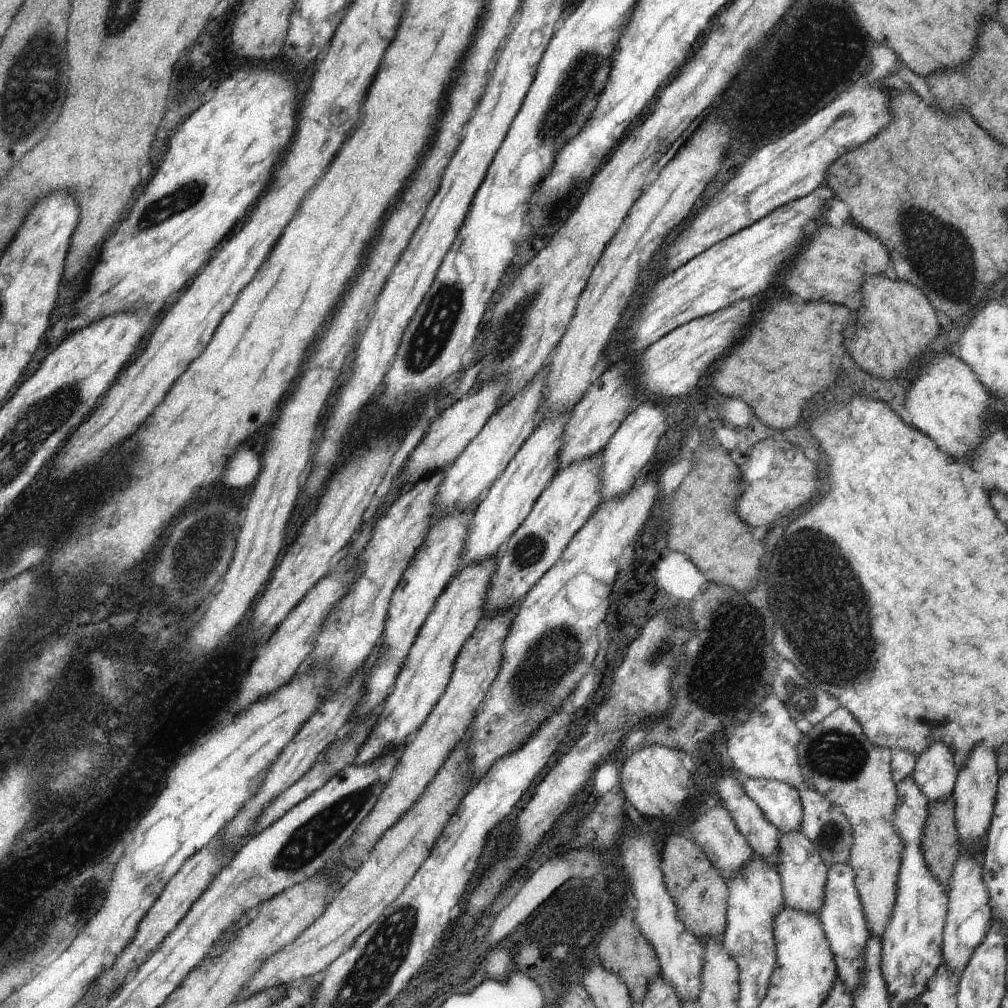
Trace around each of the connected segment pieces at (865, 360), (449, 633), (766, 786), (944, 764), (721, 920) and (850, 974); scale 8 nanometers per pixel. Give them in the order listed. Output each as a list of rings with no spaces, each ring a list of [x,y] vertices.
[[[884,274],[869,276],[859,288],[859,292],[861,292],[861,308],[852,313],[849,324],[841,331],[841,342],[853,360],[854,366],[869,377],[870,386],[880,390],[881,381],[902,377],[901,373],[911,365],[911,360],[927,350],[931,340],[937,336],[940,326],[927,298],[909,282],[889,280]]]
[[[490,559],[466,567],[453,578],[419,632],[418,640],[411,648],[406,665],[399,674],[394,693],[376,711],[374,730],[362,746],[355,764],[367,765],[388,753],[401,751],[426,725],[426,721],[451,683],[454,663],[478,629],[479,622],[484,618],[491,580],[495,573],[497,573],[497,561]]]
[[[742,778],[740,781],[746,795],[759,807],[780,834],[800,830],[802,806],[792,786],[776,780]]]
[[[933,742],[923,754],[915,756],[911,778],[930,805],[952,796],[957,769],[952,751],[941,742]]]
[[[673,834],[665,840],[662,871],[666,887],[678,906],[679,918],[701,942],[707,938],[721,938],[726,926],[726,905],[729,903],[729,888],[722,875],[715,870],[703,851],[692,840],[681,834]]]
[[[834,864],[827,867],[825,888],[823,888],[823,906],[817,914],[821,930],[833,955],[836,976],[843,982],[849,994],[855,994],[859,990],[859,978],[863,970],[863,951],[869,937],[853,876],[855,874],[847,864]]]

